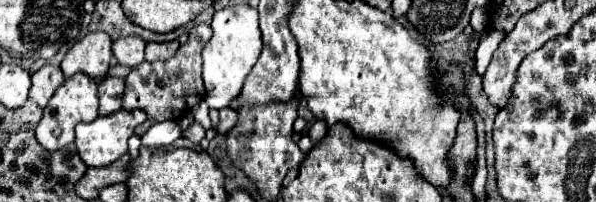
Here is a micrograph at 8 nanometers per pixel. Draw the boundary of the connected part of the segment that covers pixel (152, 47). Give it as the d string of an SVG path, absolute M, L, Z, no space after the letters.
M170 41L170 43L148 43L146 45L146 61L166 61L176 55L180 47L180 41Z

